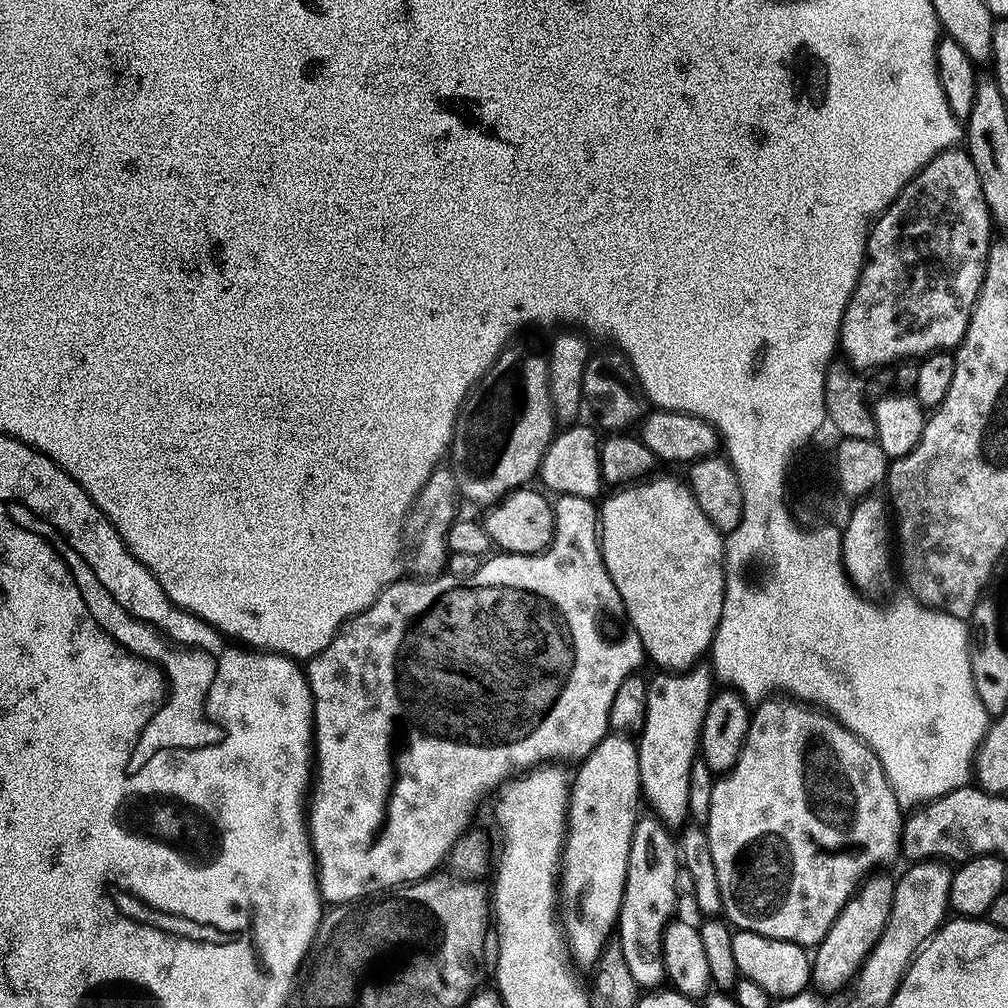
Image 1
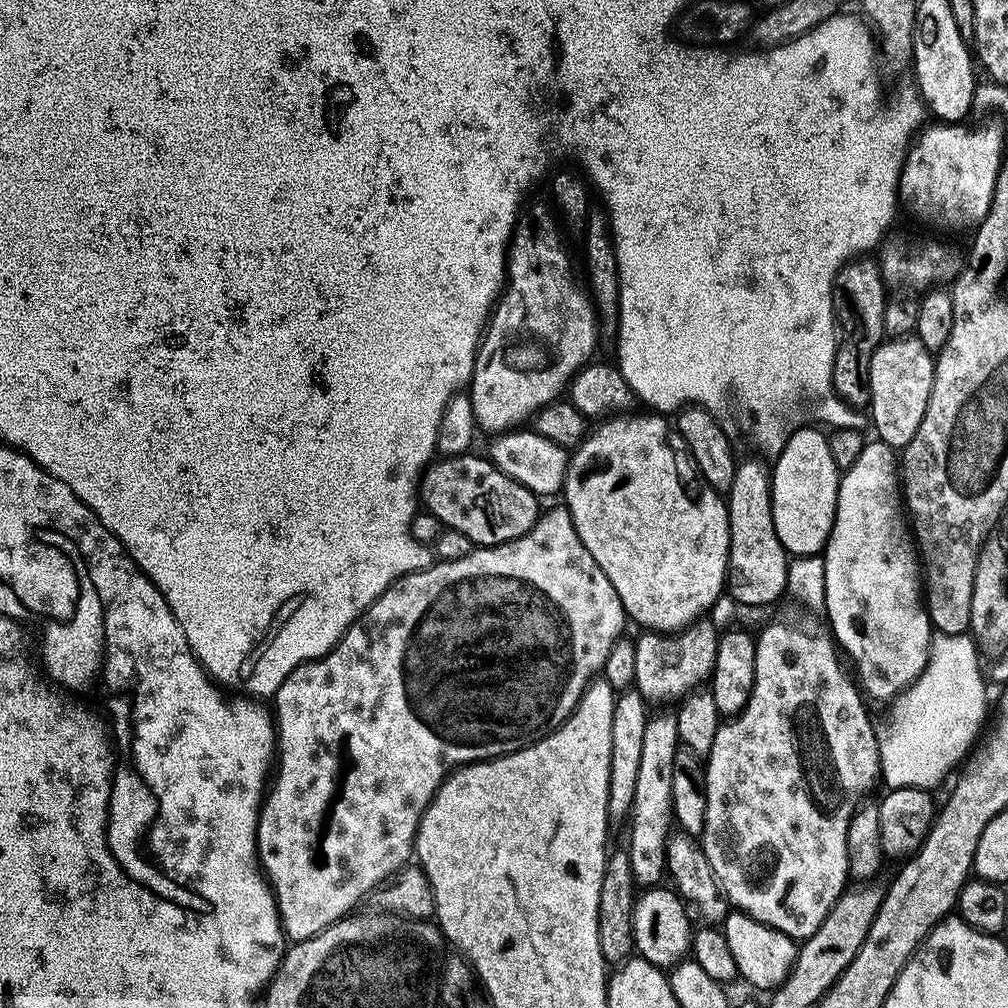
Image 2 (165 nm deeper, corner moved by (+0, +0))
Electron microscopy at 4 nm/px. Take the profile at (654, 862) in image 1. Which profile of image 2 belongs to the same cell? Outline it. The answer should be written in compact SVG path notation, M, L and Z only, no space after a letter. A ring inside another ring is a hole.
M675 711L661 712L664 712L661 716L653 715L649 719L646 734L642 734L642 759L638 766L638 782L634 785L634 802L630 813L632 829L628 832L626 845L630 866L634 870L634 880L640 886L656 886L663 881L660 879L665 879L666 846L674 824L670 782L674 771L674 758L681 743Z

